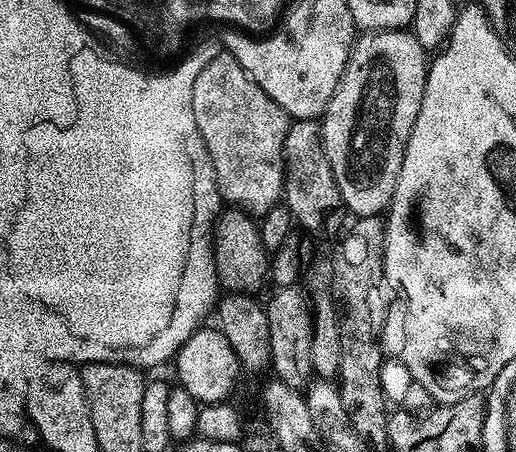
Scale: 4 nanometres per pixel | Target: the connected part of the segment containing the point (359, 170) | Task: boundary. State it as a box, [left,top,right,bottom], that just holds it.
[319,30,428,216]

